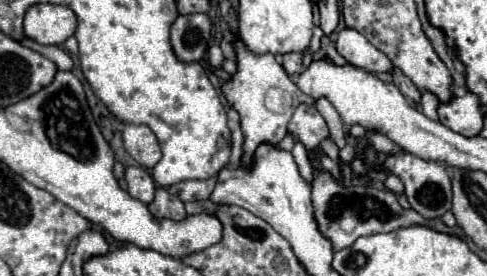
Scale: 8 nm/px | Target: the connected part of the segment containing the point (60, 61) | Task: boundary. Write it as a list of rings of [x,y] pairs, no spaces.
[[[21,40],[21,44],[25,44],[27,48],[31,48],[31,50],[37,50],[37,52],[41,52],[43,56],[47,56],[51,62],[55,62],[57,64],[57,68],[59,70],[71,70],[71,56],[63,50],[63,48],[59,48],[59,46],[51,46],[51,44],[39,44],[39,42],[35,42],[35,40]]]

